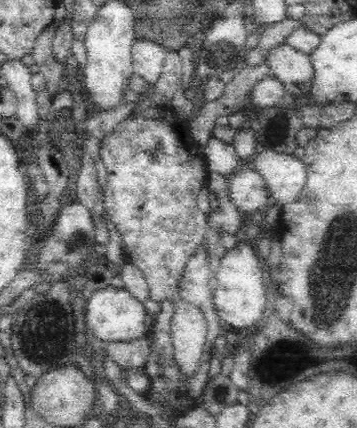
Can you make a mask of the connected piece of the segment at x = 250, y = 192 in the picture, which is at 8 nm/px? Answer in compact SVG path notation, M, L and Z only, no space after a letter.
M253 170L230 171L224 174L224 191L228 203L252 213L271 203L263 178Z

